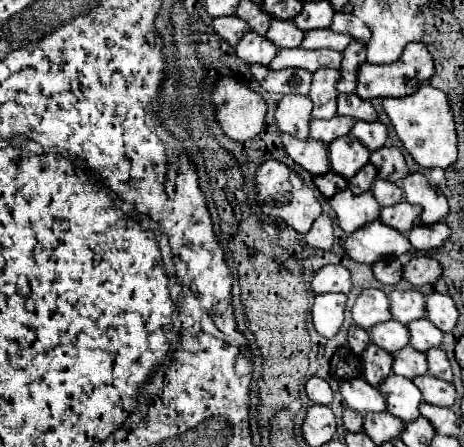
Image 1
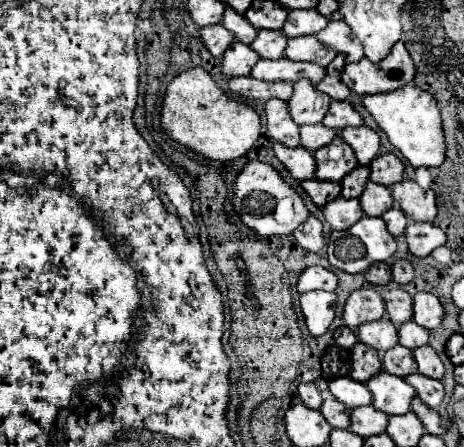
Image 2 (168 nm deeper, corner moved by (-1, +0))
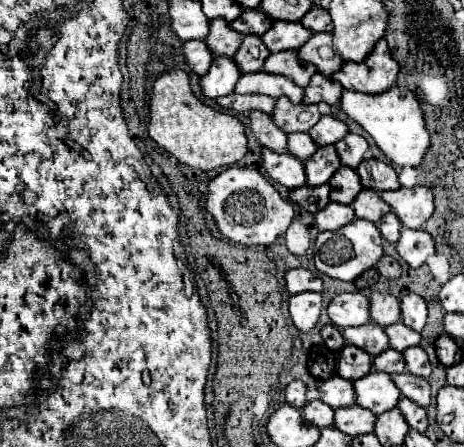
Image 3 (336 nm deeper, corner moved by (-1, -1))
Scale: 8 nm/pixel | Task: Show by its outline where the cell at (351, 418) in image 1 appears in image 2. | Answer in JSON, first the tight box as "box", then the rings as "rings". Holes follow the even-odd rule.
{"box":[320,398,350,430],"rings":[[[334,398],[324,400],[320,412],[322,412],[322,416],[328,420],[328,424],[332,428],[342,428],[342,430],[350,428],[350,410],[342,402],[338,402]]]}

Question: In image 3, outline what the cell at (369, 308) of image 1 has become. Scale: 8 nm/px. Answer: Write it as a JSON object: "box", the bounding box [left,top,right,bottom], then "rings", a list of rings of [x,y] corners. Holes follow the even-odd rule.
{"box":[328,291,370,329],"rings":[[[360,291],[334,295],[328,305],[328,317],[338,329],[364,325],[370,321],[368,299]]]}

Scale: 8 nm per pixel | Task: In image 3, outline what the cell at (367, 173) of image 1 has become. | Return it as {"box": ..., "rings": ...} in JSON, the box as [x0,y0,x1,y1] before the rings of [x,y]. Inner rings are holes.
{"box":[328,167,362,203],"rings":[[[340,167],[328,183],[330,183],[330,199],[336,203],[352,203],[354,197],[362,191],[356,171],[346,167]]]}

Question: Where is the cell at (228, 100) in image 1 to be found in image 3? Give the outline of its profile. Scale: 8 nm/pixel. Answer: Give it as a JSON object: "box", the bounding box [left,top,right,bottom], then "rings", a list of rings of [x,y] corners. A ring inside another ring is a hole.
{"box":[148,69,248,171],"rings":[[[182,69],[166,71],[154,81],[150,95],[148,135],[180,163],[200,171],[228,167],[240,161],[248,151],[244,125],[234,115],[198,101],[190,89],[190,77]]]}

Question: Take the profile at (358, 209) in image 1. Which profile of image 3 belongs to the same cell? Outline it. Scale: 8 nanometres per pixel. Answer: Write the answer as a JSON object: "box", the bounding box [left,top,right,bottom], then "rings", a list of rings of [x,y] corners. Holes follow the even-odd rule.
{"box":[314,201,354,231],"rings":[[[330,201],[322,211],[318,211],[314,215],[314,225],[320,231],[334,231],[340,229],[342,225],[354,221],[354,209],[350,205],[342,205],[342,203],[334,203]]]}

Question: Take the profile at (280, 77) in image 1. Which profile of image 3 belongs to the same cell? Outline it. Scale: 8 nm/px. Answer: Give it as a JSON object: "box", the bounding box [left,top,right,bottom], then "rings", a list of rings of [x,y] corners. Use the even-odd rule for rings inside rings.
{"box":[216,95,274,113],"rings":[[[224,95],[218,97],[216,103],[224,109],[232,109],[236,113],[246,113],[246,111],[262,111],[262,113],[270,113],[270,109],[274,109],[274,101],[270,101],[270,97],[258,97],[258,95]]]}

